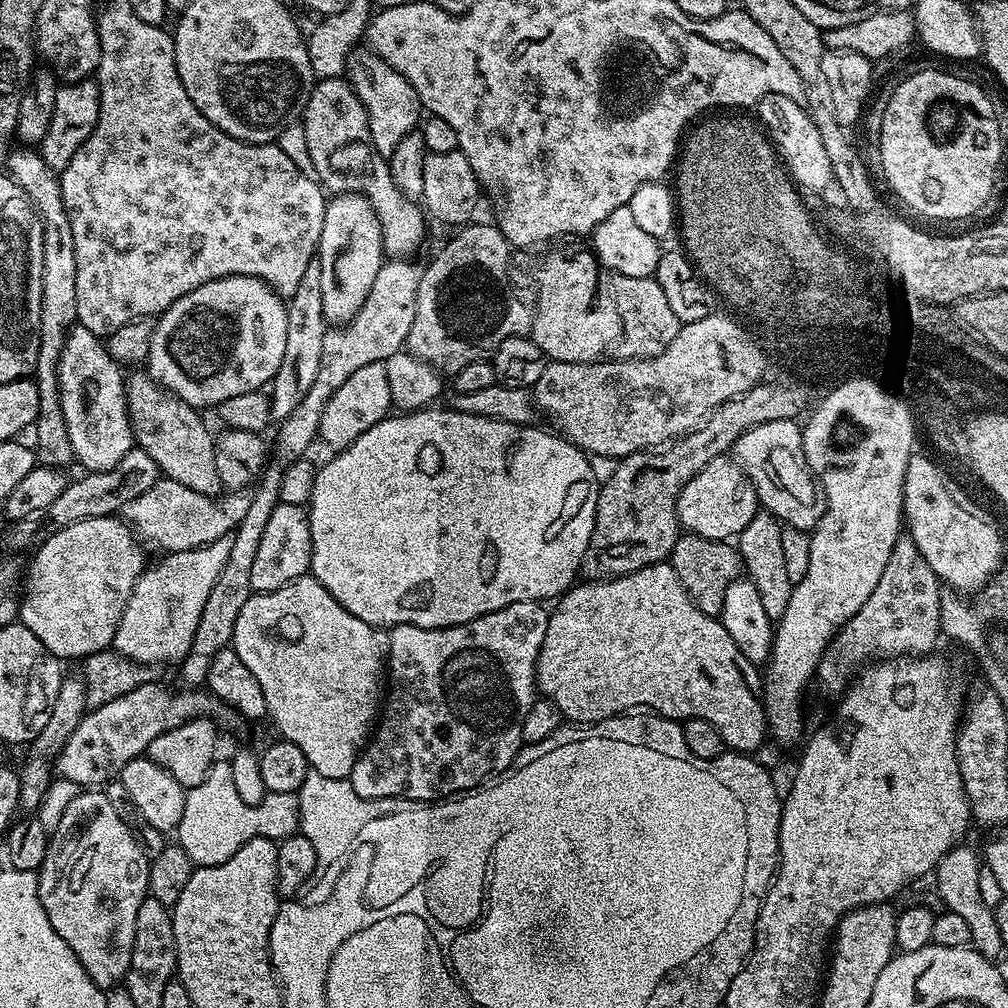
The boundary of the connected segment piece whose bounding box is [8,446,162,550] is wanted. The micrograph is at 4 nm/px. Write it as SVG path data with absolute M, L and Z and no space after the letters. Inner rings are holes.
M134 446L128 451L126 458L122 458L122 462L118 462L118 466L101 472L84 472L77 480L69 479L62 494L58 494L58 498L54 498L54 502L50 502L47 510L41 512L39 516L15 521L8 532L8 540L16 548L35 550L48 537L74 522L103 516L116 516L126 505L134 502L134 498L142 498L142 494L146 494L146 490L150 490L150 486L154 486L161 476L160 468L150 454L146 450Z

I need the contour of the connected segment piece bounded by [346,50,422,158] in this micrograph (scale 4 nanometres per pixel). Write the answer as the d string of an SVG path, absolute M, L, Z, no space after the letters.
M353 50L348 54L346 67L346 79L356 92L356 97L362 102L362 106L368 115L370 126L370 138L385 158L394 154L394 146L406 138L408 132L413 131L421 123L422 105L414 86L398 74L392 66L382 62L382 58L375 56L370 50Z

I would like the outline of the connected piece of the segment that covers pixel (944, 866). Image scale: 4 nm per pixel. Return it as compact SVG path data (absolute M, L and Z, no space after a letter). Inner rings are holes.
M957 846L945 854L934 869L936 876L936 892L947 911L962 914L966 927L970 929L971 947L982 953L983 956L996 958L1005 951L1006 945L1002 942L1002 934L998 931L998 922L994 919L992 908L986 906L982 893L978 887L978 874L982 867L981 857L972 848Z

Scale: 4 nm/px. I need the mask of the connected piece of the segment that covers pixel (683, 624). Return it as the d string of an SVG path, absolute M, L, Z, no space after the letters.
M645 563L644 567L635 568L625 576L577 583L555 601L556 609L548 612L546 638L542 638L542 650L538 654L536 663L536 687L539 695L543 699L554 702L554 706L558 706L561 717L573 725L597 724L599 720L608 720L612 716L628 714L633 710L651 710L653 713L677 722L690 718L706 718L706 722L718 726L718 734L722 734L725 745L731 751L737 754L756 754L764 744L764 736L766 740L768 718L764 714L764 701L757 681L755 684L754 681L744 677L744 672L753 671L753 664L738 650L738 646L734 646L734 638L726 634L717 617L707 616L702 614L702 610L698 610L696 603L686 594L682 582L678 582L678 574L674 574L671 563L660 563L664 564Z

